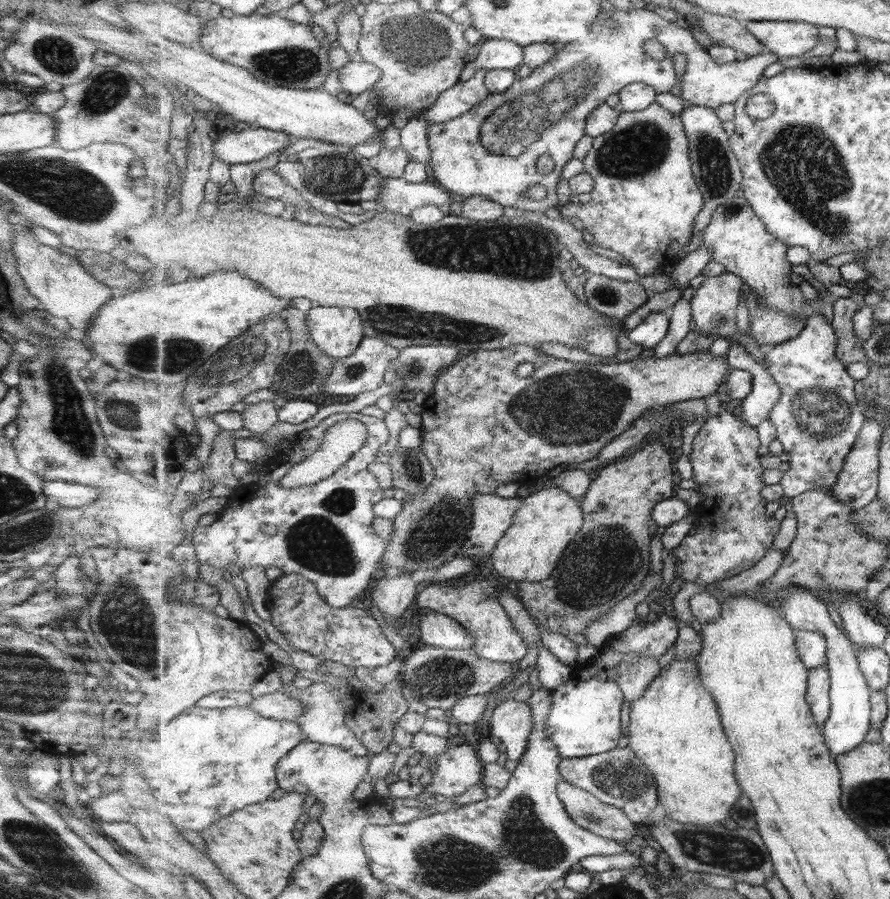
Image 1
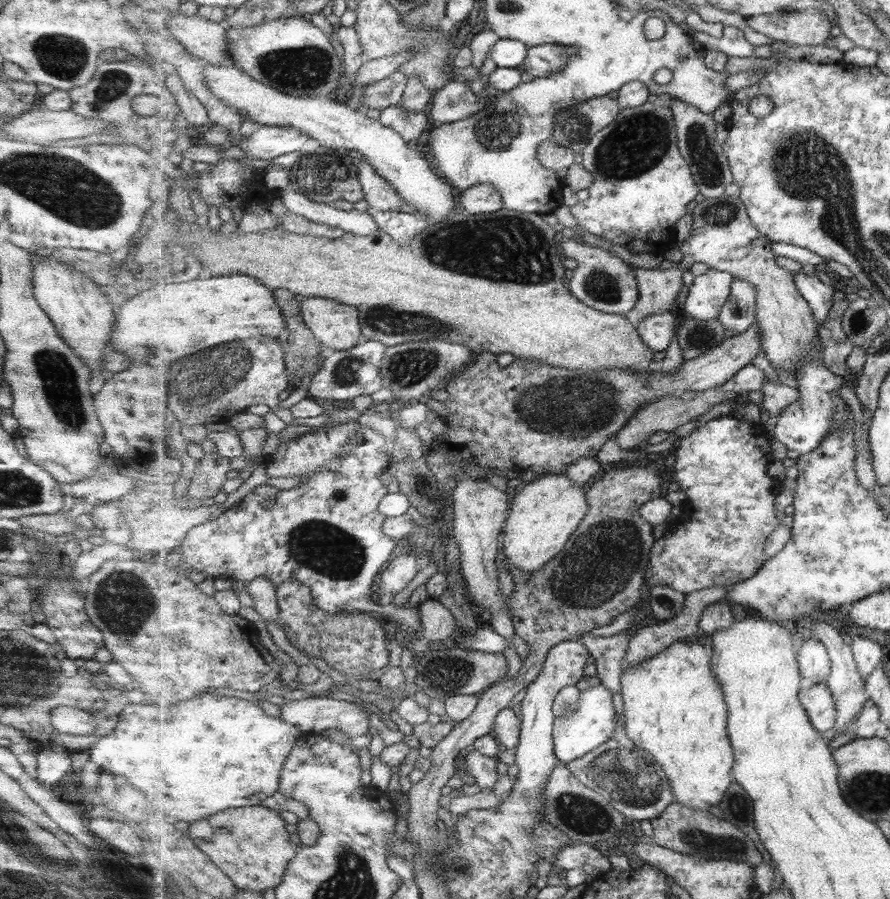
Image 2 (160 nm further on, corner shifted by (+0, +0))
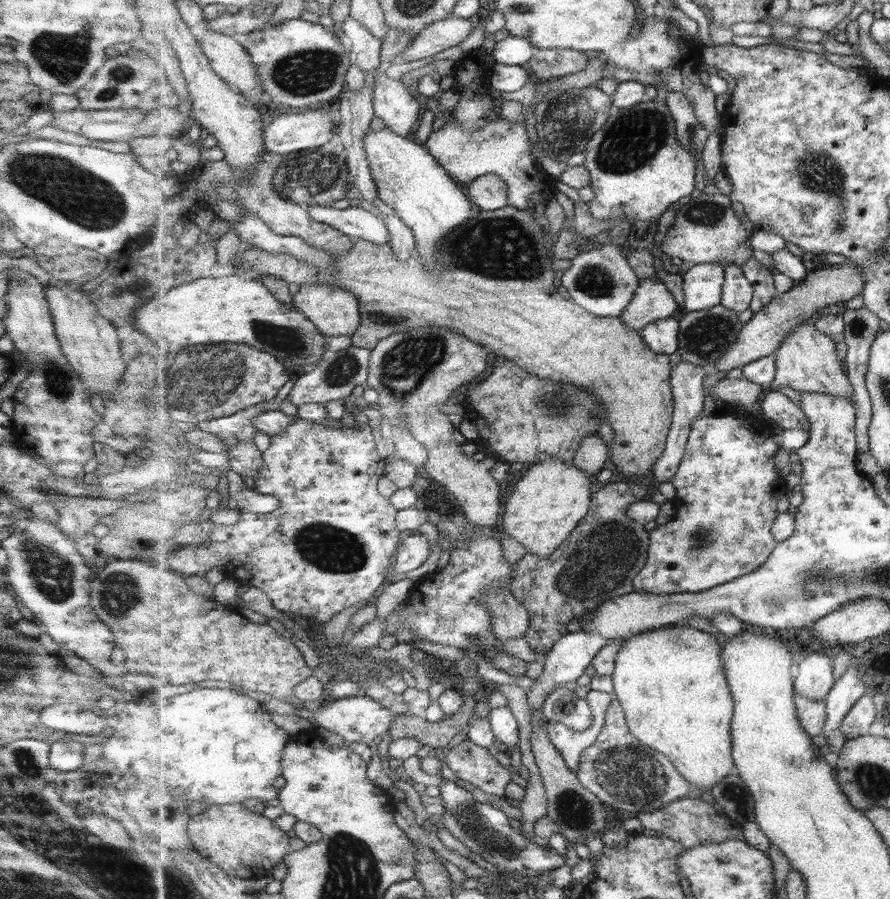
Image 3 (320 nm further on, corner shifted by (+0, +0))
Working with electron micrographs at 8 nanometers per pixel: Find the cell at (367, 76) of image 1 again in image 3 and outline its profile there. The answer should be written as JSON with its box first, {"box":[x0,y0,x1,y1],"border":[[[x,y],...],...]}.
{"box":[394,14,475,63],"border":[[[453,14],[427,26],[403,54],[394,58],[394,62],[406,63],[431,58],[447,48],[453,48],[465,42],[473,34],[473,30],[475,26],[471,20]]]}

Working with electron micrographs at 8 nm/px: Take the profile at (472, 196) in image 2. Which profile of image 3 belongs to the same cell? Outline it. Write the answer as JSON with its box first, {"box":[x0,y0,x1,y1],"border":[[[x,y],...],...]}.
{"box":[467,174,509,210],"border":[[[486,174],[467,184],[469,198],[480,210],[499,210],[509,204],[508,182],[496,174]]]}

